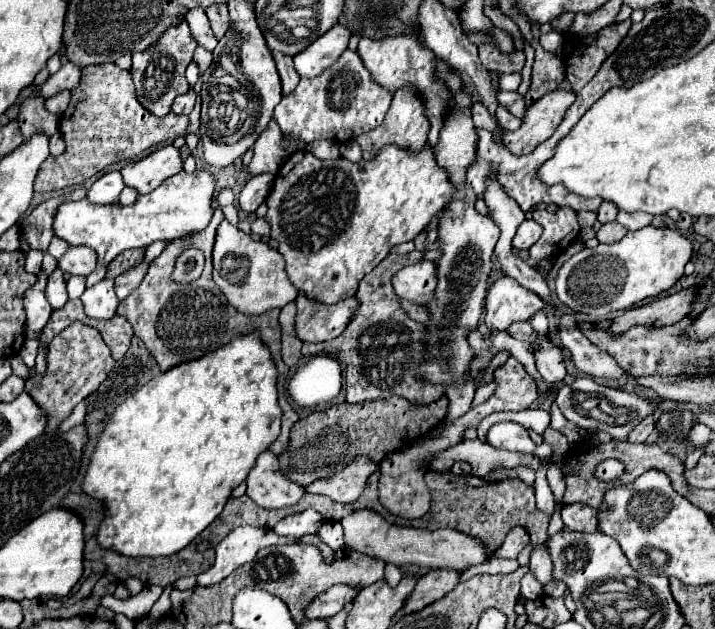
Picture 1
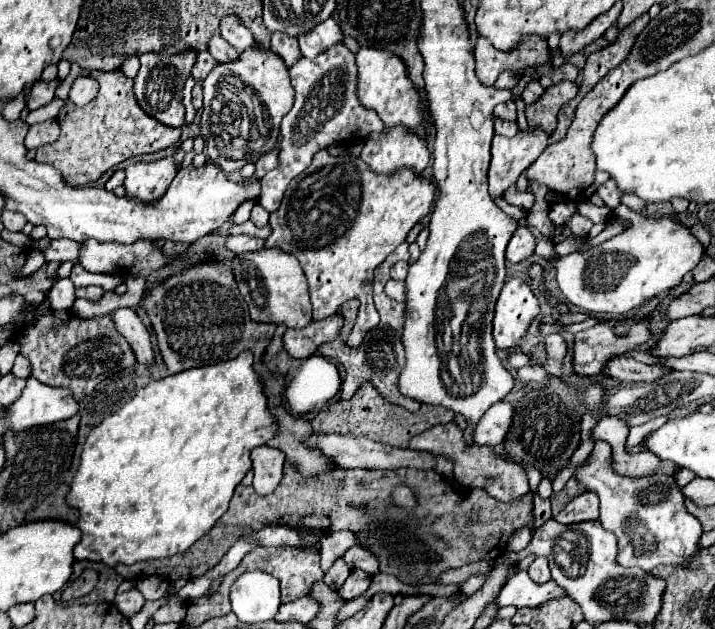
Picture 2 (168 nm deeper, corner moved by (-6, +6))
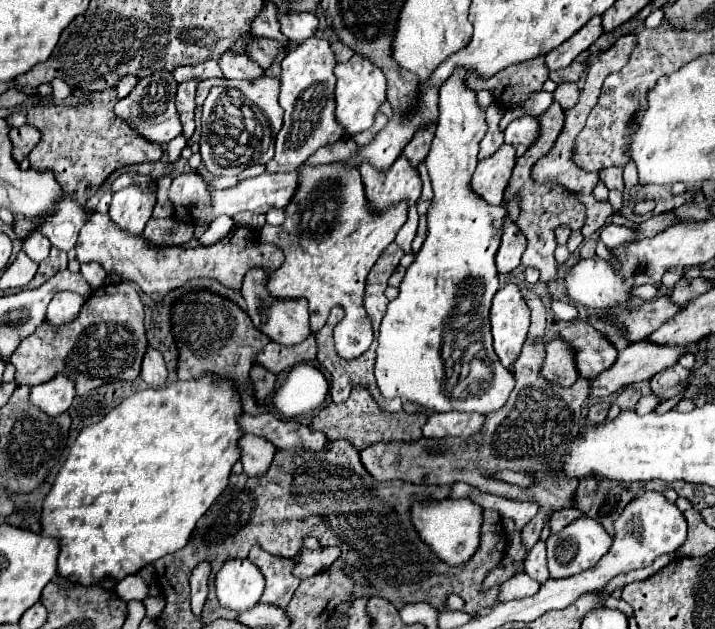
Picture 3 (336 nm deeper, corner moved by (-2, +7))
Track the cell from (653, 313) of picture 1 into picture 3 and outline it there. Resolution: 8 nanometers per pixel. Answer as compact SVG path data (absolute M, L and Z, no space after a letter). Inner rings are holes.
M561 339L551 341L547 345L547 355L541 367L541 375L545 381L571 387L577 381L577 369L573 365L573 351Z

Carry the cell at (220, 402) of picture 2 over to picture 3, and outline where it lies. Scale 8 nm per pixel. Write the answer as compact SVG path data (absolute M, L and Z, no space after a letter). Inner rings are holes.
M191 379L191 381L177 381L173 385L167 385L163 389L145 389L137 391L129 399L125 399L121 405L111 409L99 423L83 429L79 437L75 439L67 461L59 469L55 483L51 485L51 491L43 499L43 511L41 511L41 535L59 539L59 567L57 573L65 577L71 583L91 587L99 585L103 579L113 579L119 583L123 577L137 573L145 565L175 553L177 549L183 549L189 541L189 535L195 527L195 523L203 517L203 513L213 505L213 501L221 495L221 491L227 487L227 479L231 473L231 467L235 461L239 461L237 453L237 439L243 435L241 427L237 427L237 411L241 411L241 399L225 387L225 383L215 385L211 379Z

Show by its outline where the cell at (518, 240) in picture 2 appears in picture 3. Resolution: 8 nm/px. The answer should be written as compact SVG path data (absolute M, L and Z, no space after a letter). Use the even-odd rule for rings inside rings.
M507 214L502 225L501 245L499 245L497 255L495 255L497 271L511 273L521 263L521 255L523 255L525 247L527 247L525 235L521 235L519 227Z

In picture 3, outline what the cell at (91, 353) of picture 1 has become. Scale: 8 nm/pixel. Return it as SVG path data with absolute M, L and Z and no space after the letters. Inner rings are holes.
M115 283L95 289L81 309L81 315L67 327L49 327L41 323L29 339L23 339L13 359L15 381L19 385L39 385L57 373L75 381L77 395L115 381L133 381L141 373L141 359L147 351L143 327L143 303L137 289L127 283Z

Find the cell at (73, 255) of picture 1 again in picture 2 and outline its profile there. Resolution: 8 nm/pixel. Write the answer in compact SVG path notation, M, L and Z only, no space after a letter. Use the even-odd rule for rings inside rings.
M53 240L51 246L45 250L45 258L47 262L79 262L79 250L81 250L81 242L73 242L73 240Z

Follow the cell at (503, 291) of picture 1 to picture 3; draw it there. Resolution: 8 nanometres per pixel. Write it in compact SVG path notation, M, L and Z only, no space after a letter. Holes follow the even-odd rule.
M507 283L495 293L489 321L495 353L503 367L511 367L519 357L529 331L529 307L525 305L517 285Z

